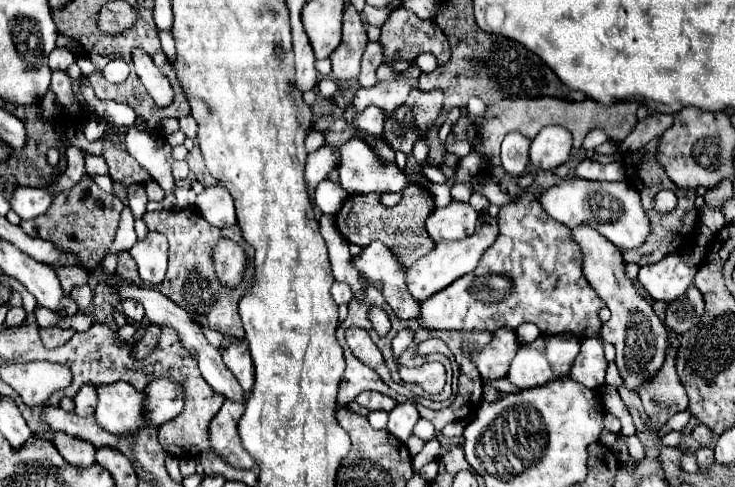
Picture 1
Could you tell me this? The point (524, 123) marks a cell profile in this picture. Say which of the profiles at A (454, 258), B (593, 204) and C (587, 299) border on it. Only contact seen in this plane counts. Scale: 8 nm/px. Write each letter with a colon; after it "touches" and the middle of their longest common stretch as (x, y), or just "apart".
A: apart
B: apart
C: apart

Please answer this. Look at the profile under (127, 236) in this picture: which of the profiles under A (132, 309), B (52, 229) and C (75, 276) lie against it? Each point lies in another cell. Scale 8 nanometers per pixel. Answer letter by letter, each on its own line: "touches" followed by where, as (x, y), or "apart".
A: apart
B: touches (116, 230)
C: apart

